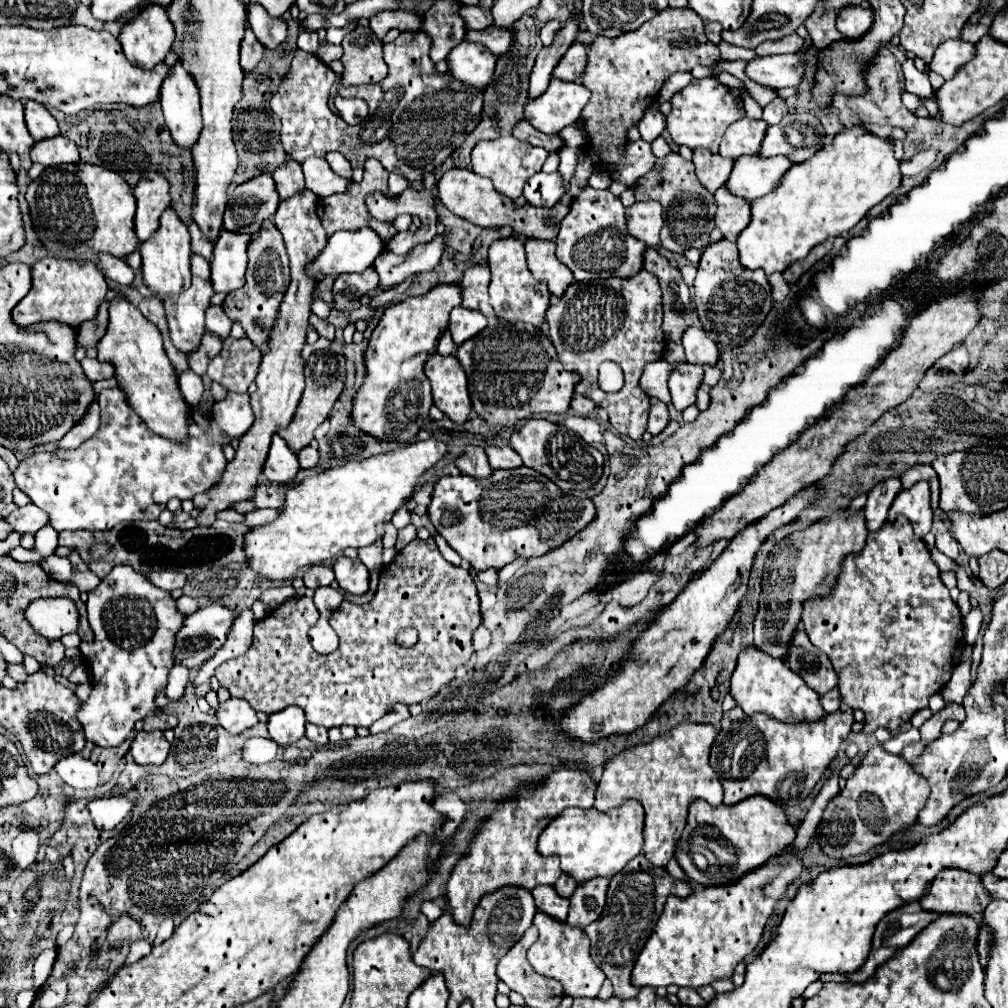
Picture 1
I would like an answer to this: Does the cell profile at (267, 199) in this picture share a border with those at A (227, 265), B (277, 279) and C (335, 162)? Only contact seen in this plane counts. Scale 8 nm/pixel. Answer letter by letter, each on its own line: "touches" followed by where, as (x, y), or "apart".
A: touches (236, 231)
B: touches (260, 225)
C: apart

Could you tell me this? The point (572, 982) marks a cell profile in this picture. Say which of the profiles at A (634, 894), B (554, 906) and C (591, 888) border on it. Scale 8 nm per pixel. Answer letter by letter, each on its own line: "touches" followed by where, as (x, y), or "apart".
A: touches (591, 954)
B: touches (551, 915)
C: touches (575, 924)

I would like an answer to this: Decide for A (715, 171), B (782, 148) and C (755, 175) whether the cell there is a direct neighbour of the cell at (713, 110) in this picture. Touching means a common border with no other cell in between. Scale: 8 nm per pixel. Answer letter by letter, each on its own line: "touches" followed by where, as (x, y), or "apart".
A: touches (706, 149)
B: apart
C: apart

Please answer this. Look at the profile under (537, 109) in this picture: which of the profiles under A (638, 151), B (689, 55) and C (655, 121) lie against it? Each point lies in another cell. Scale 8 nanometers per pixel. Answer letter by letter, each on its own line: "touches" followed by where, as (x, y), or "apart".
A: apart
B: touches (588, 99)
C: apart

